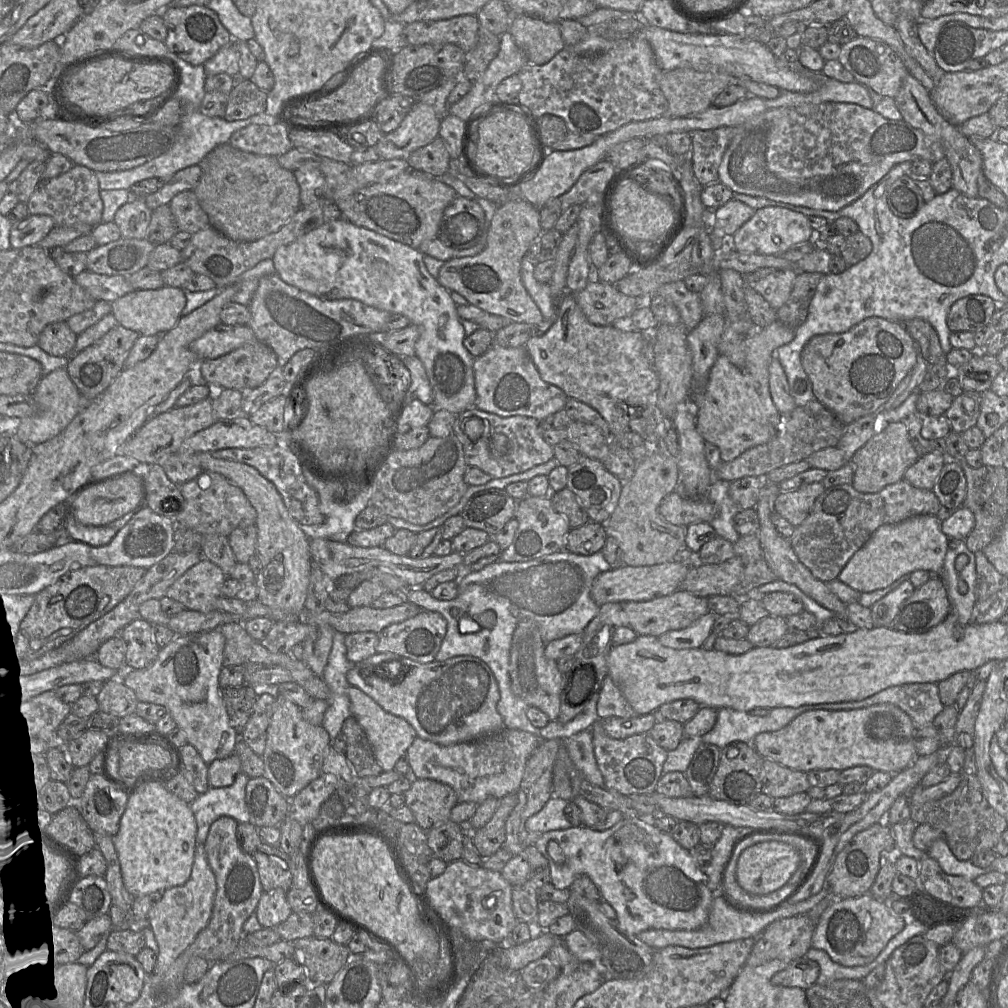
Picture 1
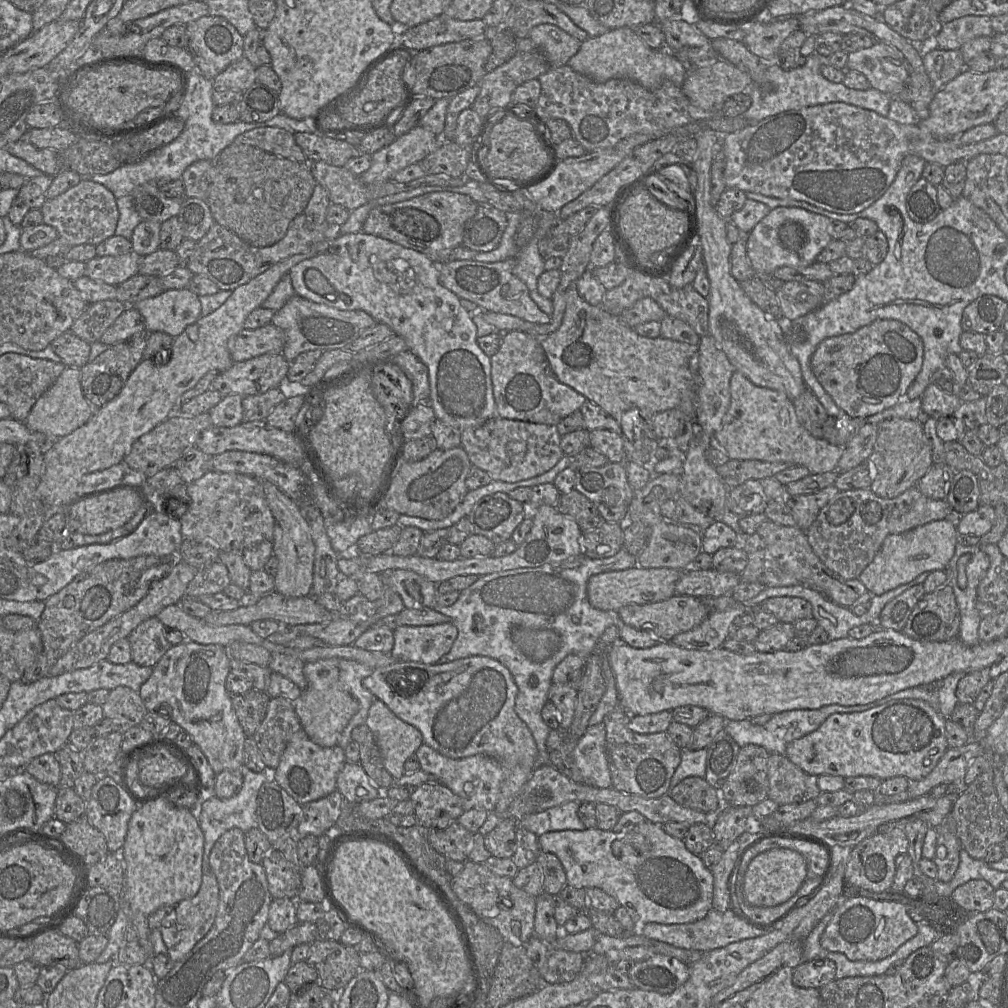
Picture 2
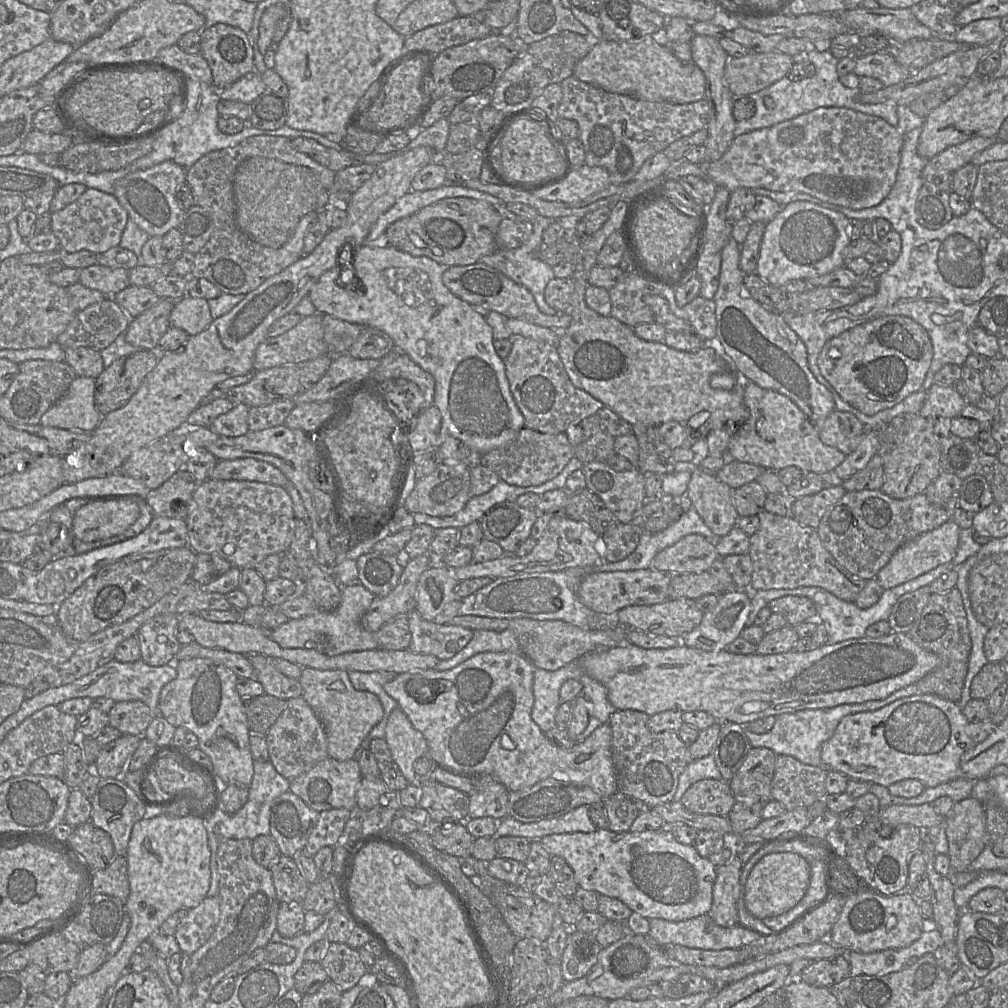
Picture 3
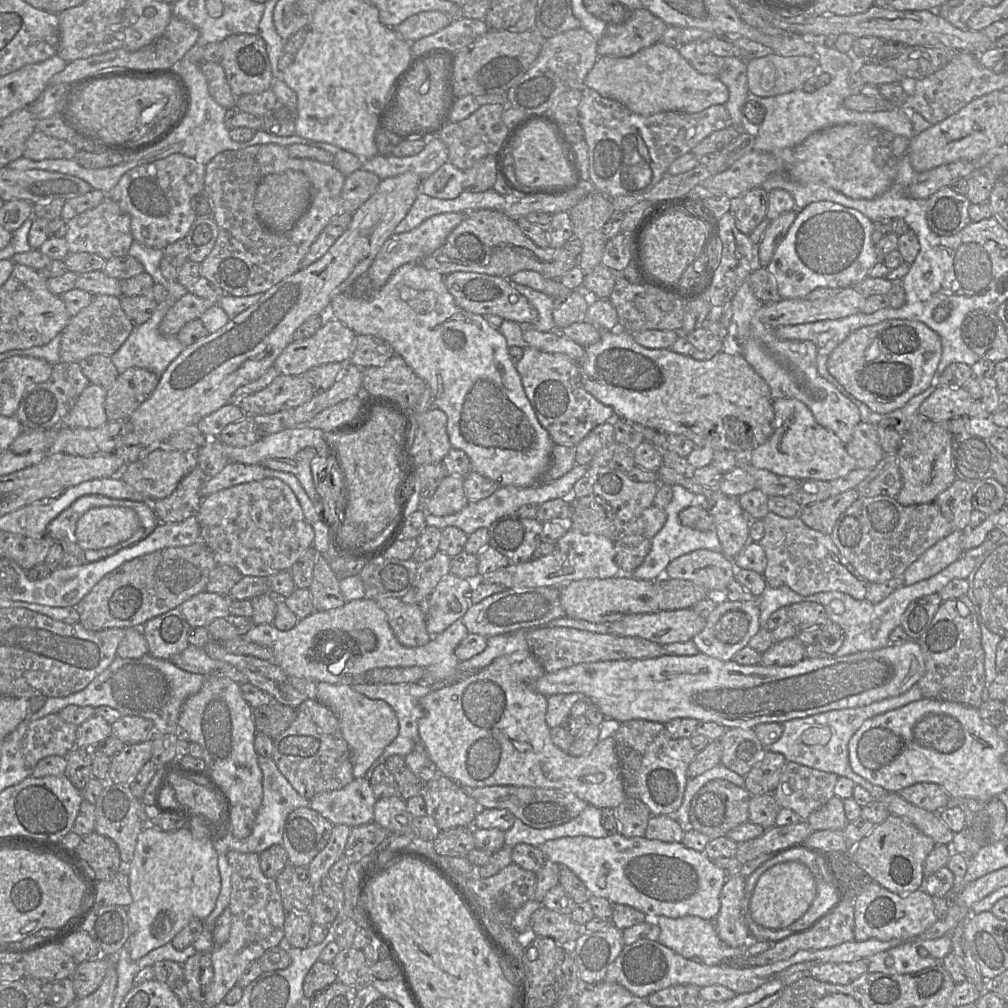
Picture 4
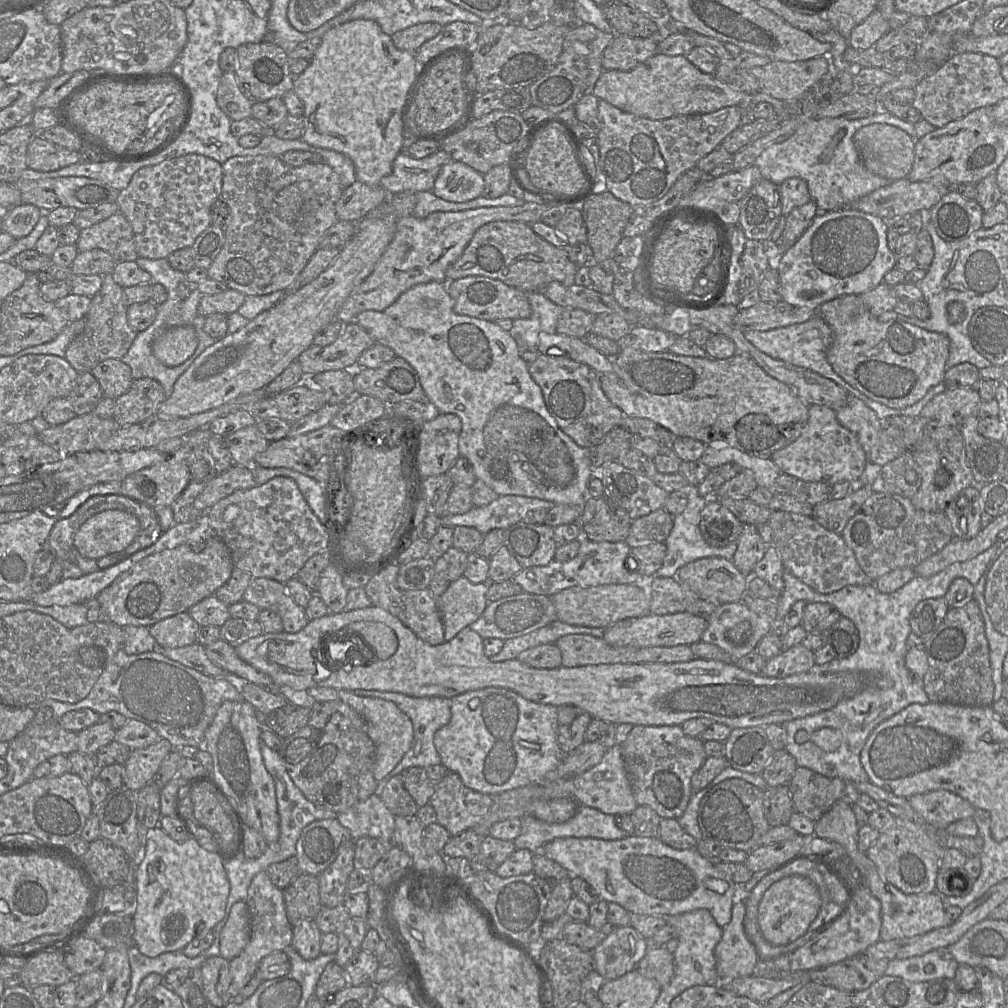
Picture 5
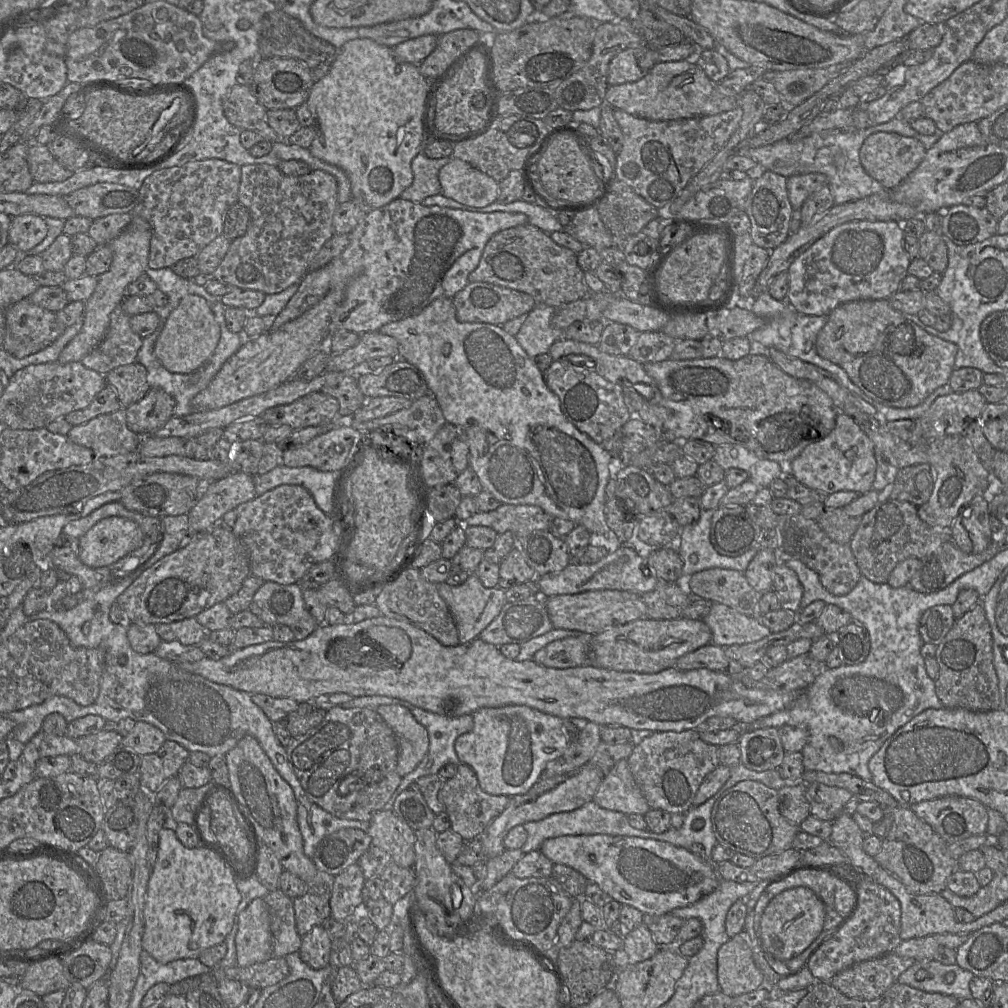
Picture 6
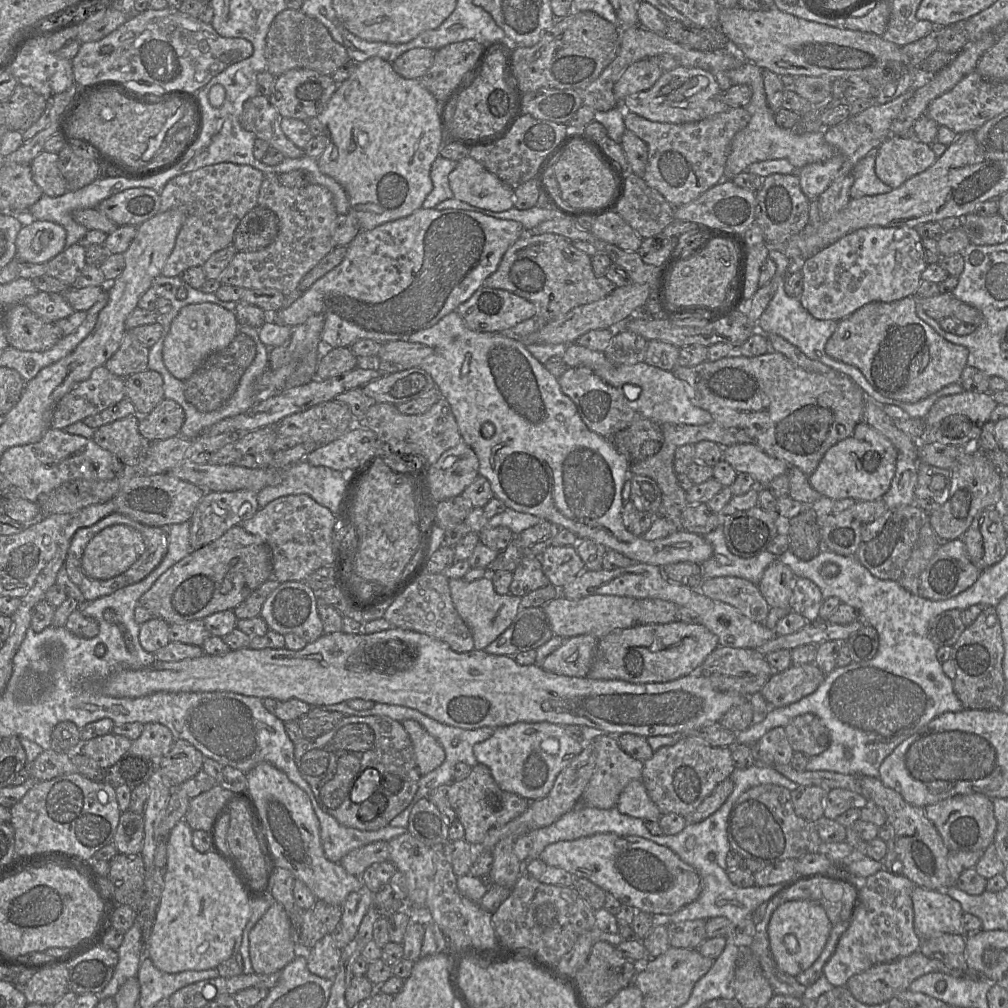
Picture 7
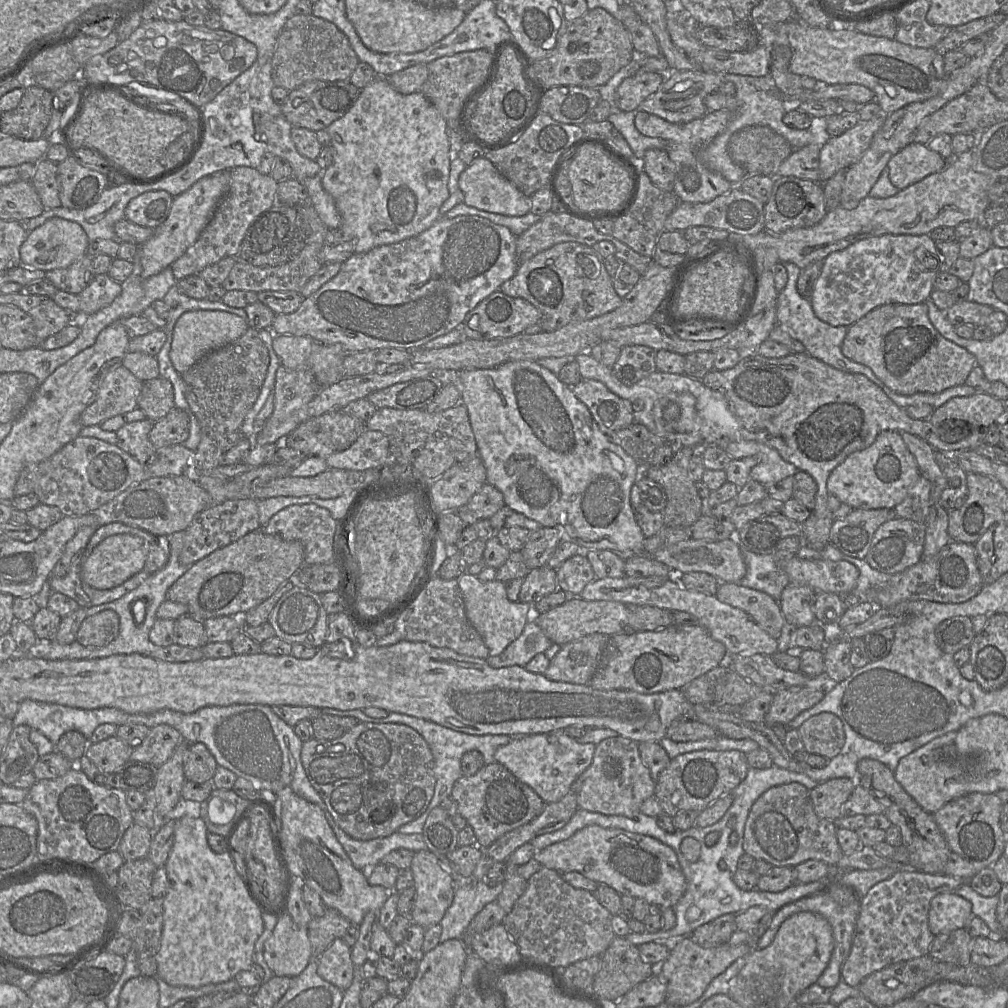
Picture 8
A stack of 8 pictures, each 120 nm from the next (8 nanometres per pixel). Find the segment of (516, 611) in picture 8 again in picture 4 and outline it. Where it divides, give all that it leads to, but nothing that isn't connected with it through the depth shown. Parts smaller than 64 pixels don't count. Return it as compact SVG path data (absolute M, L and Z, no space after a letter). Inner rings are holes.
M451 572L442 577L428 596L429 609L426 616L427 630L431 637L446 630L462 619L470 606L474 581L460 578Z

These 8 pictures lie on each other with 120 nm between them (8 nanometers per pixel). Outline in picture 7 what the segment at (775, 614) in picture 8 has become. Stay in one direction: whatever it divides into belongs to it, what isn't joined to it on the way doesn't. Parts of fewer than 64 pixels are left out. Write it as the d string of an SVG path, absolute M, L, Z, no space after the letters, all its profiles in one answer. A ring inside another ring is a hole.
M732 576L704 578L699 588L693 590L729 604L756 623L764 625L767 620L769 604L758 585L746 579Z

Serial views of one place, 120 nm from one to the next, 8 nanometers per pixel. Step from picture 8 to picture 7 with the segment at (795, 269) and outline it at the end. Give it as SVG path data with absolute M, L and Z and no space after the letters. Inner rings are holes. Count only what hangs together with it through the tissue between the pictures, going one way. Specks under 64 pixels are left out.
M770 247L769 257L776 263L775 274L776 291L768 306L760 316L757 330L764 334L777 334L796 347L808 358L821 362L840 374L849 376L873 400L880 404L890 405L890 400L878 393L867 381L863 373L855 366L837 361L825 352L825 345L838 326L838 321L822 320L813 317L801 304L799 298L790 297L784 289L784 279L791 270L791 260L783 253L780 247Z

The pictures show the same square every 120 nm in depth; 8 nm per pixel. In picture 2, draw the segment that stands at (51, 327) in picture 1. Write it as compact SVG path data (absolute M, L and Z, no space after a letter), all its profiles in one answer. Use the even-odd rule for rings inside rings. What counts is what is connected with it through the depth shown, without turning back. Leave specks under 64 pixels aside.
M69 330L56 337L50 346L66 366L82 368L90 361L91 345Z

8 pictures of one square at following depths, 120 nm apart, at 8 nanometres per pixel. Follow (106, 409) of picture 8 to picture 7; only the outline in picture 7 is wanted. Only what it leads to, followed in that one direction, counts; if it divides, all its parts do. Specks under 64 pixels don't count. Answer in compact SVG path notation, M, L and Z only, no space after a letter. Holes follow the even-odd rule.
M104 366L67 393L54 409L51 428L64 430L126 398L124 379Z

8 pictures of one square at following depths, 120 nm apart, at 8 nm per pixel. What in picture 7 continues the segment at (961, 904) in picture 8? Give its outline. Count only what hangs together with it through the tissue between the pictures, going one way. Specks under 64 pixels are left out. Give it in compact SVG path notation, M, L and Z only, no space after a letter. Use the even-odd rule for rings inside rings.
M915 887L912 892L914 930L921 939L948 934L966 935L961 904L940 890Z

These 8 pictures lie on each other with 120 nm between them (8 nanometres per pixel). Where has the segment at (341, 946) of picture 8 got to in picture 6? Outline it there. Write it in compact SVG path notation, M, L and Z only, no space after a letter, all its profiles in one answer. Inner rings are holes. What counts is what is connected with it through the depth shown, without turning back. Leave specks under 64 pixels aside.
M322 925L315 926L302 936L299 954L301 959L313 969L329 965L333 938Z

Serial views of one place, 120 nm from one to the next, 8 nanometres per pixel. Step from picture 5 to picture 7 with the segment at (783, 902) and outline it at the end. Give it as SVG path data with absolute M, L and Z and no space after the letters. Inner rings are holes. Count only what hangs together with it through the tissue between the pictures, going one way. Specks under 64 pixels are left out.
M793 900L781 904L768 923L769 950L778 968L796 977L819 958L832 926L823 907L808 900Z

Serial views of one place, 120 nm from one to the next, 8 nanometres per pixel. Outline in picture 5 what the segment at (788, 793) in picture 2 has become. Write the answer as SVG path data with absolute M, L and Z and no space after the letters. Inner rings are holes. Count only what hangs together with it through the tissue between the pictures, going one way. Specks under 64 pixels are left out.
M798 766L787 786L795 811L816 822L840 800L845 781Z

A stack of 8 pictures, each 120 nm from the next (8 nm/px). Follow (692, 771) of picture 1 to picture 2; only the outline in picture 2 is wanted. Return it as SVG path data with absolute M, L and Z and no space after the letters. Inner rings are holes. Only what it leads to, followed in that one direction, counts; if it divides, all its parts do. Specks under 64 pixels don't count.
M722 731L706 748L706 774L704 779L719 790L734 769L740 746L725 731Z

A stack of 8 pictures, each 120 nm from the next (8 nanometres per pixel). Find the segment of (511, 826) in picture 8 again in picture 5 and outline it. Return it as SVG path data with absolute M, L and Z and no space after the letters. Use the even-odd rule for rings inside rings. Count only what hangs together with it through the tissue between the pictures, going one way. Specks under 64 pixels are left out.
M449 772L434 785L429 803L436 812L437 822L455 836L473 829L486 817L494 795L466 787L457 773Z

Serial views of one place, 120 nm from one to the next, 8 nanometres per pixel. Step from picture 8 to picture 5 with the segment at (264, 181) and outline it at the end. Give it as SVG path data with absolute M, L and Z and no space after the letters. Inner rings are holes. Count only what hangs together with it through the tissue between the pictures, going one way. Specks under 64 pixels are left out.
M198 154L172 158L136 171L128 186L119 191L116 203L132 227L138 257L163 259L176 250L192 247L197 237L212 224L211 208L221 196L222 180L222 164Z

